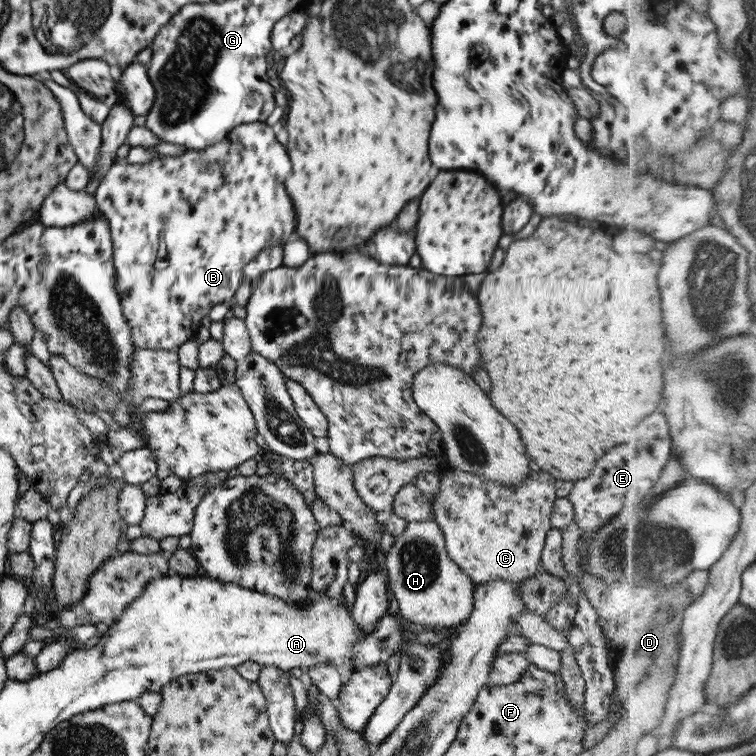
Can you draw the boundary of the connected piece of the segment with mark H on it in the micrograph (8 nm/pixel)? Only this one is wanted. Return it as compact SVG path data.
M432 520L407 522L401 536L381 560L389 574L389 590L397 601L402 621L421 626L457 626L471 613L475 588L468 576L448 556L441 531Z

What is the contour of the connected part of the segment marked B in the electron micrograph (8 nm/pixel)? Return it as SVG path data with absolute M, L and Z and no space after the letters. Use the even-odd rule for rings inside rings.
M259 121L256 123L238 124L235 128L232 128L232 130L229 131L227 135L225 135L223 140L219 140L219 142L211 144L211 146L207 146L207 148L203 148L203 150L185 149L185 151L183 151L183 153L179 154L178 156L160 155L159 157L153 157L153 159L149 159L149 161L141 164L127 164L124 161L116 161L111 165L111 168L107 170L105 176L103 176L103 178L99 181L93 198L95 198L97 210L105 215L105 218L109 223L109 234L112 243L113 268L115 268L115 276L117 276L115 288L117 290L117 294L119 295L119 304L121 304L121 310L123 312L125 322L127 322L131 332L131 342L133 342L133 346L140 349L176 351L177 348L179 348L179 346L185 342L185 340L194 338L196 330L200 326L201 318L208 315L209 309L212 306L221 303L229 304L230 301L233 301L236 288L239 286L239 281L241 281L242 268L245 266L245 264L247 264L247 262L255 258L255 255L259 253L259 250L265 249L265 247L270 246L271 244L283 244L294 236L295 212L293 212L293 202L291 202L291 198L287 196L284 186L284 180L287 178L287 176L289 176L290 168L290 160L287 156L287 153L283 146L275 139L273 130L271 130L269 125Z

